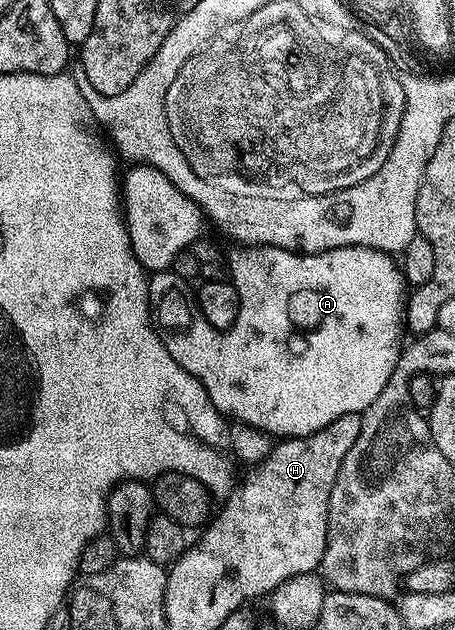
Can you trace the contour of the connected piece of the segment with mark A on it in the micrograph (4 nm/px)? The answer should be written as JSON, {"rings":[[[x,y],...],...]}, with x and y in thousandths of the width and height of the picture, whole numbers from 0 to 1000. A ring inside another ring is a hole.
{"rings":[[[519,389],[512,398],[497,405],[497,437],[514,452],[523,465],[527,489],[514,516],[497,527],[470,522],[453,503],[431,487],[431,476],[415,467],[415,451],[387,437],[363,433],[363,437],[334,437],[325,446],[325,489],[334,498],[334,516],[352,532],[356,548],[365,548],[365,560],[400,579],[400,586],[418,590],[431,603],[453,617],[462,637],[484,651],[484,657],[501,662],[512,659],[521,673],[543,678],[563,678],[569,684],[600,694],[624,697],[662,697],[675,690],[699,687],[716,681],[743,662],[760,662],[760,656],[791,659],[840,624],[848,605],[857,605],[857,592],[866,592],[870,575],[879,571],[884,543],[879,537],[892,532],[892,514],[888,510],[888,490],[892,486],[892,451],[888,433],[879,429],[873,413],[855,400],[813,395],[811,392],[745,392],[708,402],[673,405],[655,398],[631,398],[618,392],[547,392],[543,389]]]}

